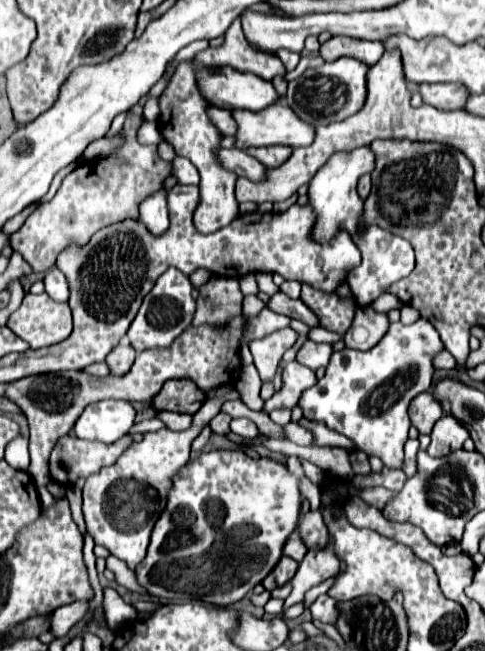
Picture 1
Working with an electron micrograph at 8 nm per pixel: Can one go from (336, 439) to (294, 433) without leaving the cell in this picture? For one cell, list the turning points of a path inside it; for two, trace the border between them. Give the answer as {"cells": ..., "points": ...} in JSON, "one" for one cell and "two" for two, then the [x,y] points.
{"cells":"two","points":[[298,423],[301,427],[304,427],[305,429],[307,429],[307,431],[310,431],[313,434],[312,446]]}

